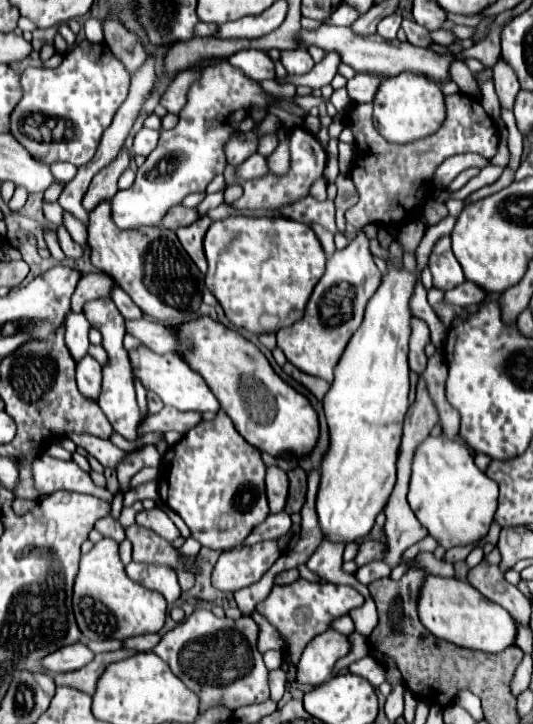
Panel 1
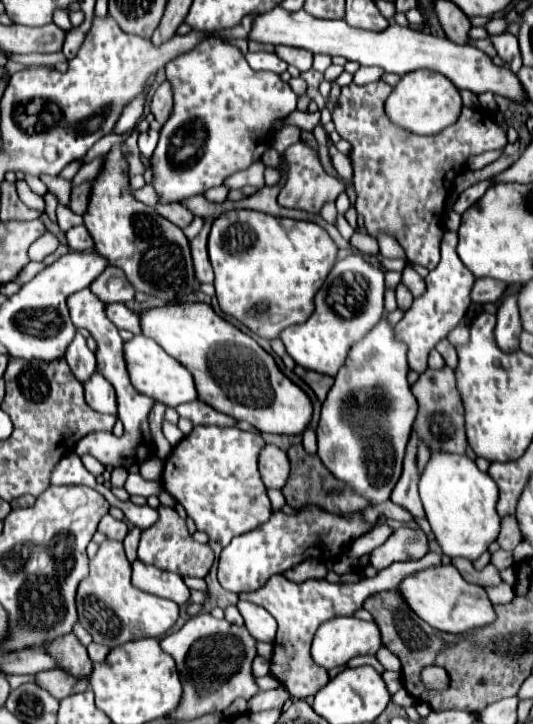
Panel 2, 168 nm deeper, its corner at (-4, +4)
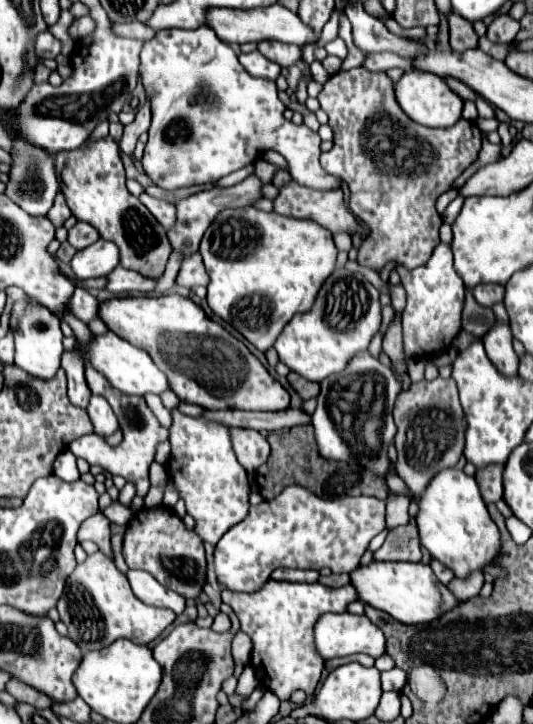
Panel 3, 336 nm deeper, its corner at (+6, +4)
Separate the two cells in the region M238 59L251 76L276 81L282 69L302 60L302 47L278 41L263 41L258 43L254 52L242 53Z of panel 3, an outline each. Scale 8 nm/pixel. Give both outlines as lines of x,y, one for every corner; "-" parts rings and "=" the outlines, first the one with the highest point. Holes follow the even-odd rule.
259,42
256,50
261,52
267,60
279,64
281,69
289,68
302,60
302,47
285,44
284,42
=
257,50
246,54
242,53
238,56
238,59
243,68
245,68
251,76
276,81
276,78
282,73
279,64
267,60
267,58

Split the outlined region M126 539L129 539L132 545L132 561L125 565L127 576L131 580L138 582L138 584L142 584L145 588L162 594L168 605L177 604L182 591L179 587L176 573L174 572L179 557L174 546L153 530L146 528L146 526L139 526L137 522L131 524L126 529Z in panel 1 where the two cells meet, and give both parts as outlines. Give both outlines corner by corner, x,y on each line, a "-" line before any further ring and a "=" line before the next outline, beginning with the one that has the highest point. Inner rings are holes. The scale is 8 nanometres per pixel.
137,522
126,529
126,539
132,545
132,561
157,563
175,569
179,554
169,541
=
131,561
125,565
125,573
131,580
142,584
145,588
162,594
168,605
179,602
182,591
176,573
170,566

